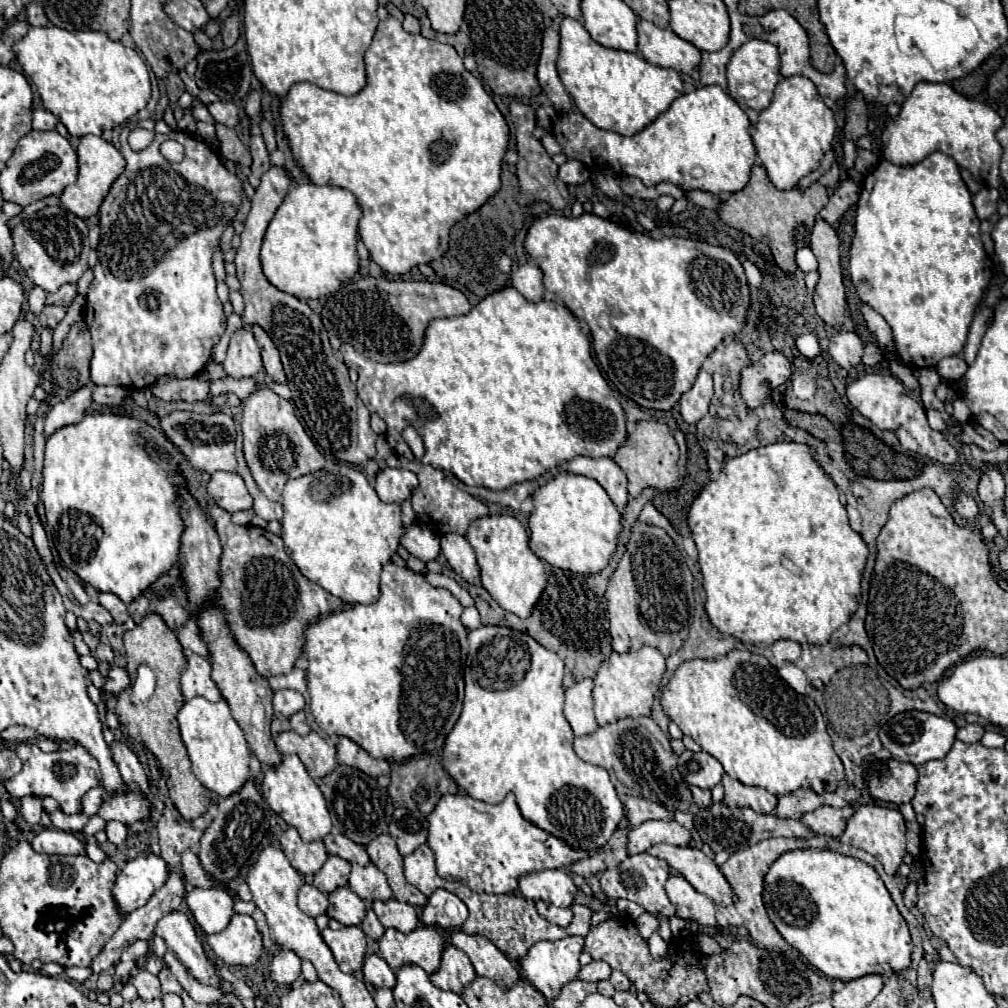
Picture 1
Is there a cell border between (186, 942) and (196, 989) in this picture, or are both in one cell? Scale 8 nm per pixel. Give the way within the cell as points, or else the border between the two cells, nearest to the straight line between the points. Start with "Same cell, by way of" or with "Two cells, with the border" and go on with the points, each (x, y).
Two cells, with the border (168, 950), (175, 953), (177, 959), (187, 968), (187, 971), (191, 972), (195, 979), (198, 979), (201, 983), (220, 988)

